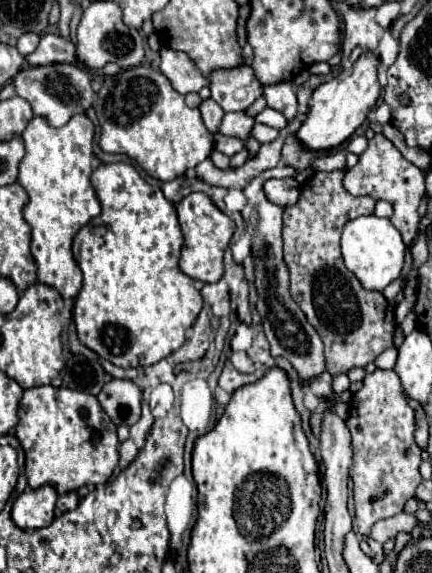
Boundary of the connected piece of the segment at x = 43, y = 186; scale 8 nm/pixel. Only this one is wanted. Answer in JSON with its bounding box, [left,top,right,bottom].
[19,114,101,298]

